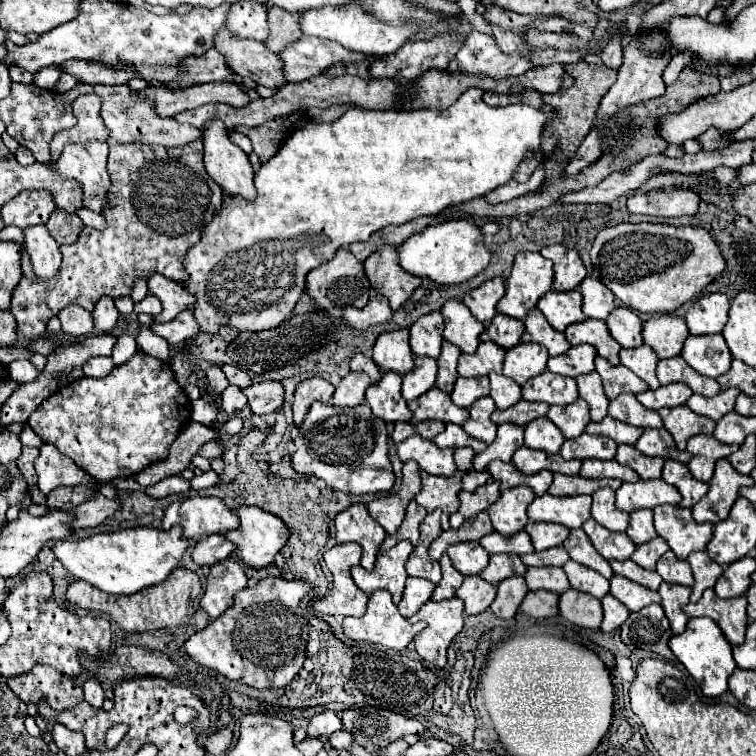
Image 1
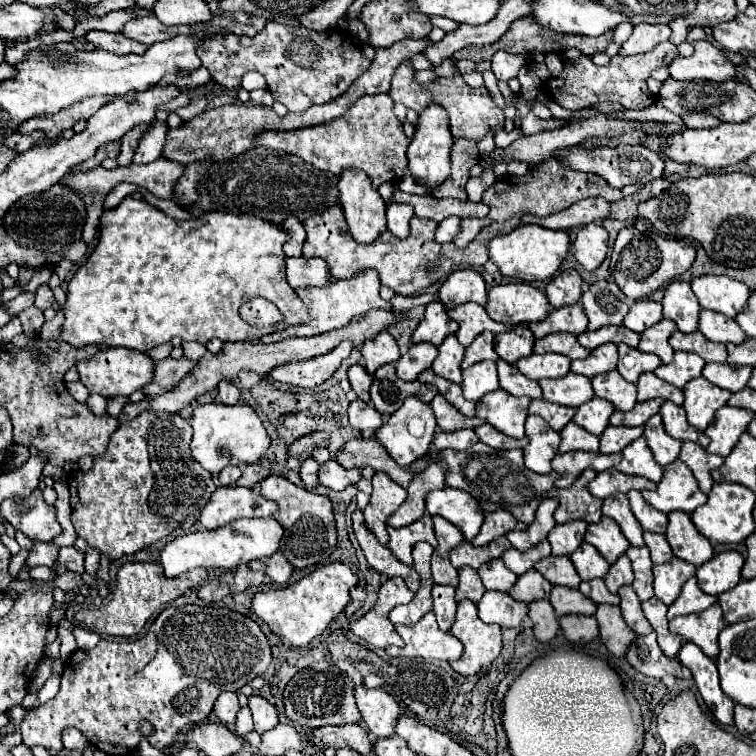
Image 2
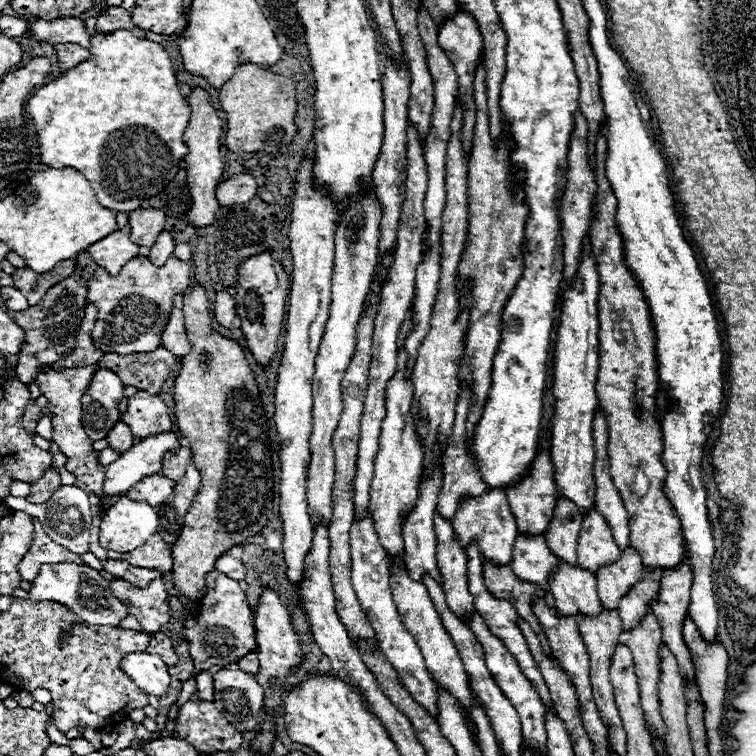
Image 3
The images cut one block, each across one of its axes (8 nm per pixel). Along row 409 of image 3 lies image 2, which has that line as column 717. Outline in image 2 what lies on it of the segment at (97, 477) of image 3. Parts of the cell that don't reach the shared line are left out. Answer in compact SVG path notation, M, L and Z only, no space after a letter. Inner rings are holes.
M706 40L694 42L694 54L690 58L678 56L670 64L670 74L676 80L714 80L726 82L736 78L736 66L722 54L720 48Z

